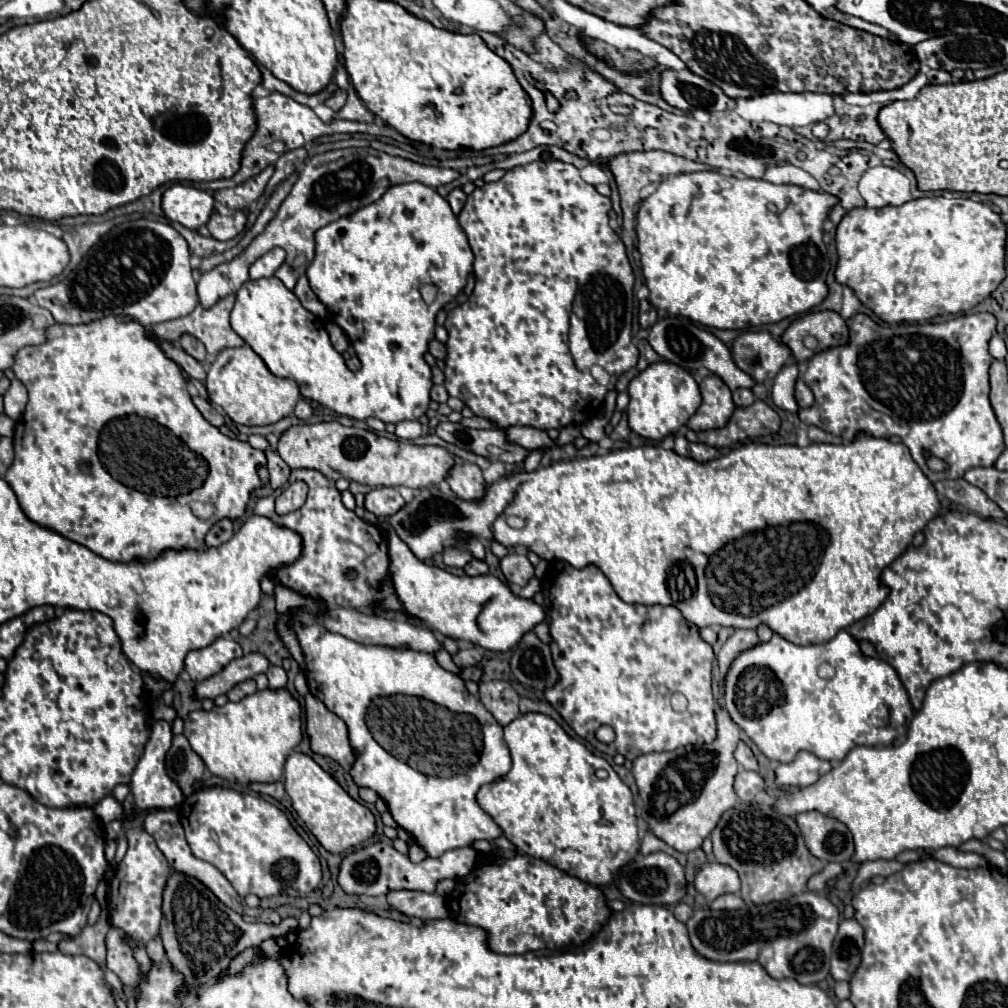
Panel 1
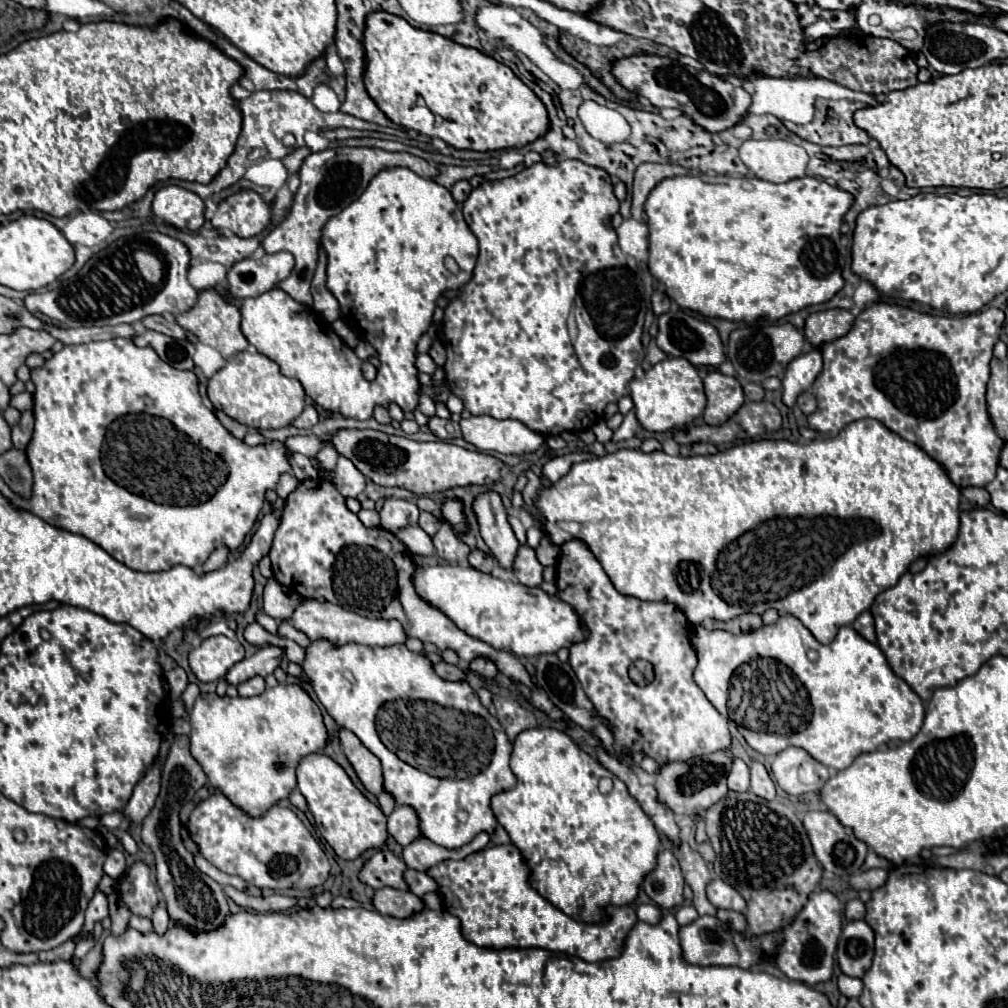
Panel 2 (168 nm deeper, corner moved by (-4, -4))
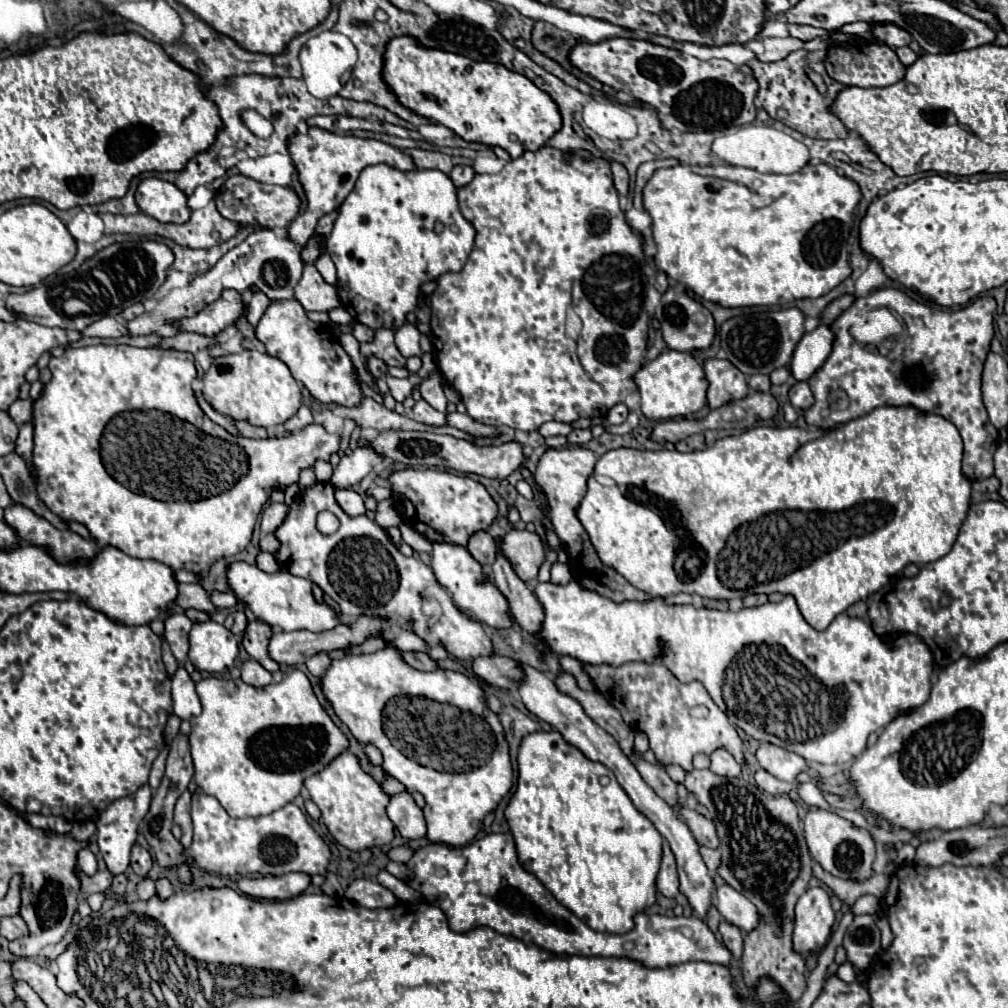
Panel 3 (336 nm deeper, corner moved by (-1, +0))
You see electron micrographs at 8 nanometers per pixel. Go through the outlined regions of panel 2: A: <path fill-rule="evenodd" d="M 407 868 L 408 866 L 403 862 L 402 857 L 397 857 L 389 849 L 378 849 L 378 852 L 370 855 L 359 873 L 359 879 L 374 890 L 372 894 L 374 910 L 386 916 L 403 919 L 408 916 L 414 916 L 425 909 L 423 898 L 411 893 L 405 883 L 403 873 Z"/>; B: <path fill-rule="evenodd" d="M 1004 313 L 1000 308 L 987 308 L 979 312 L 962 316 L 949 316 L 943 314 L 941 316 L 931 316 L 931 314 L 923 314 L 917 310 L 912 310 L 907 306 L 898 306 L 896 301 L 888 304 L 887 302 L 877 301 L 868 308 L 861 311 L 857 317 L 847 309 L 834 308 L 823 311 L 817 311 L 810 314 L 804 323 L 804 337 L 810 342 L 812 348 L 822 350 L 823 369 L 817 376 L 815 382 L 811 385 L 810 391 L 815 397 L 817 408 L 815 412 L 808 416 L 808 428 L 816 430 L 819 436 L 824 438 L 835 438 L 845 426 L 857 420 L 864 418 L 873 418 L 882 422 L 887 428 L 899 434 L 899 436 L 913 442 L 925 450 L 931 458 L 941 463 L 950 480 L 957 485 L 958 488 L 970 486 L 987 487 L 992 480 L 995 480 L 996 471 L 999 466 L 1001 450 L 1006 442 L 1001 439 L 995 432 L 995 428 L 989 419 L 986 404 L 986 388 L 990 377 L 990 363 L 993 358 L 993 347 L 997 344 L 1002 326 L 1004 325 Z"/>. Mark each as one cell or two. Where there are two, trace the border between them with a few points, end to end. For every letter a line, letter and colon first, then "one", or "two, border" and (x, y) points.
A: two, border (407, 889), (385, 886), (374, 890)
B: two, border (855, 317), (851, 327), (843, 335), (827, 341), (820, 349)

